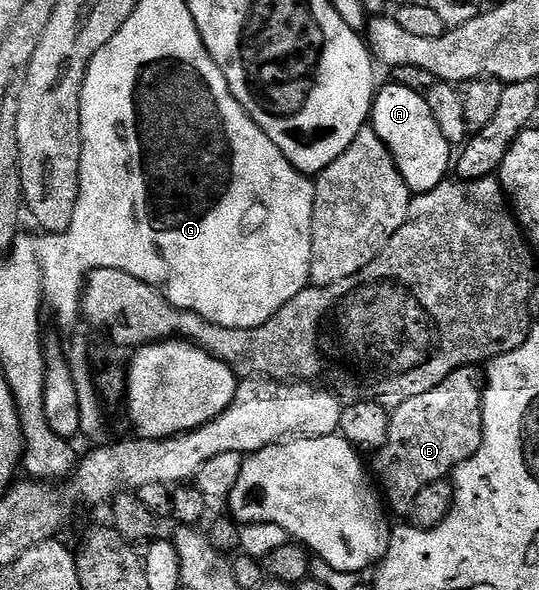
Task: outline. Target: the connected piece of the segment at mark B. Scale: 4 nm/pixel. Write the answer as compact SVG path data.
M476 366L458 368L442 384L430 388L430 392L422 392L422 396L414 396L414 400L406 400L391 411L390 436L386 436L386 444L374 454L374 478L393 515L411 515L414 499L426 484L445 481L453 470L478 452L484 439L485 384L478 371Z

